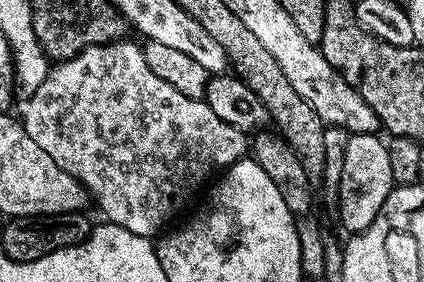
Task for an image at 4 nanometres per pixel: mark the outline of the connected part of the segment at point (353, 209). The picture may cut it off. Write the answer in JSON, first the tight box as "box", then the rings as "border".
{"box":[337,133,395,234],"border":[[[375,133],[350,136],[346,152],[343,155],[343,173],[340,175],[337,213],[339,213],[341,223],[348,234],[357,234],[370,227],[371,221],[378,215],[383,201],[386,200],[386,197],[390,195],[395,186],[391,177],[391,159],[388,144],[378,137],[379,135]]]}

